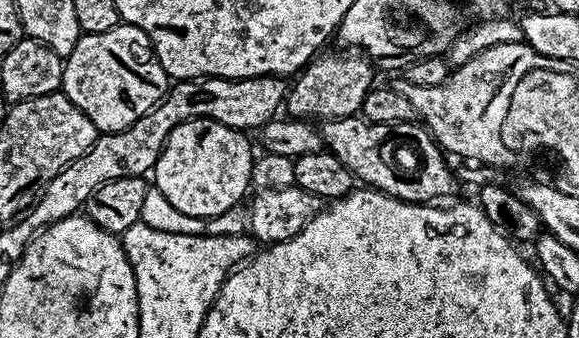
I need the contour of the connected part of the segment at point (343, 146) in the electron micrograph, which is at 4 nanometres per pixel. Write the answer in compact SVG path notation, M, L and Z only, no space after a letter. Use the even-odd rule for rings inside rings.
M355 116L323 121L320 129L325 149L336 155L353 172L355 179L367 187L381 190L383 194L391 194L393 198L399 198L402 202L419 204L430 204L435 199L449 199L446 197L454 190L456 174L455 171L454 174L450 171L450 166L446 163L447 155L435 142L430 130L417 121L401 122L392 127L388 124L367 122L365 118ZM394 134L403 138L407 148L422 161L419 170L409 174L398 167L398 142L394 139Z

